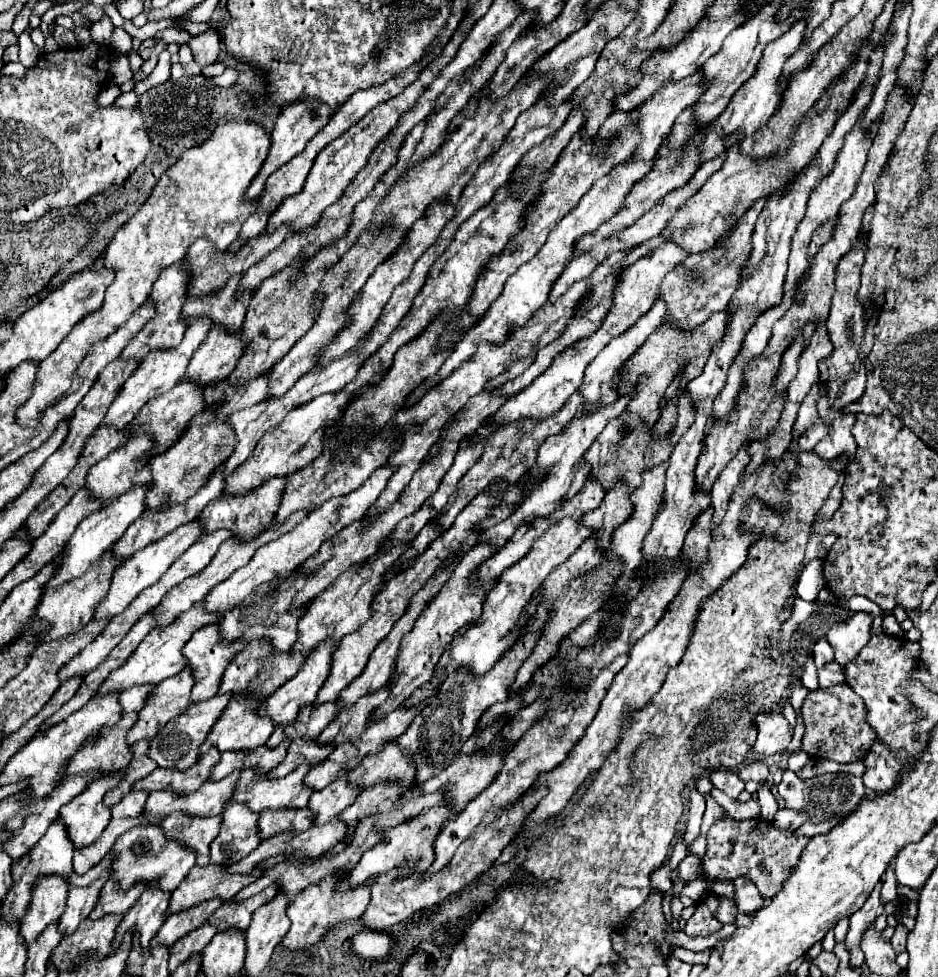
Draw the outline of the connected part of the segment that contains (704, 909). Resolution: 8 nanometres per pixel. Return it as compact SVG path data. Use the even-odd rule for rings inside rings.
M711 892L707 898L703 898L697 904L693 916L687 920L685 934L695 938L695 936L711 936L717 930L721 930L723 924L715 918L715 912L719 910L719 906L721 906L721 898L715 892Z

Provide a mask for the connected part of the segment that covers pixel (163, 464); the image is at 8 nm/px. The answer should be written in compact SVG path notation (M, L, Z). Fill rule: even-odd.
M211 410L197 414L183 436L179 436L171 448L147 462L147 468L153 472L153 480L145 492L145 510L165 510L173 502L189 500L205 484L211 472L223 464L223 460L227 460L233 446L235 438L233 430L227 426L227 420L217 420Z

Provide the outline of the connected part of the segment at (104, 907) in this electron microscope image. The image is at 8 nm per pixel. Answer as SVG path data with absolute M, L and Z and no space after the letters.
M109 880L103 886L103 890L99 894L99 902L89 918L99 920L107 914L121 914L123 916L127 912L127 908L131 908L135 904L135 900L139 900L139 896L143 894L143 888L145 888L145 884L137 884L135 888L131 888L127 892L119 892L117 884L113 880Z

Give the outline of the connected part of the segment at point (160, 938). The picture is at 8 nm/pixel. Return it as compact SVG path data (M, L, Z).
M207 900L195 908L189 908L187 912L169 916L167 922L163 922L161 930L157 932L157 936L153 938L151 946L171 948L175 944L175 940L181 940L183 936L191 934L195 928L205 924L207 918L211 916L211 912L215 912L215 908L219 908L219 906L221 906L221 900Z

